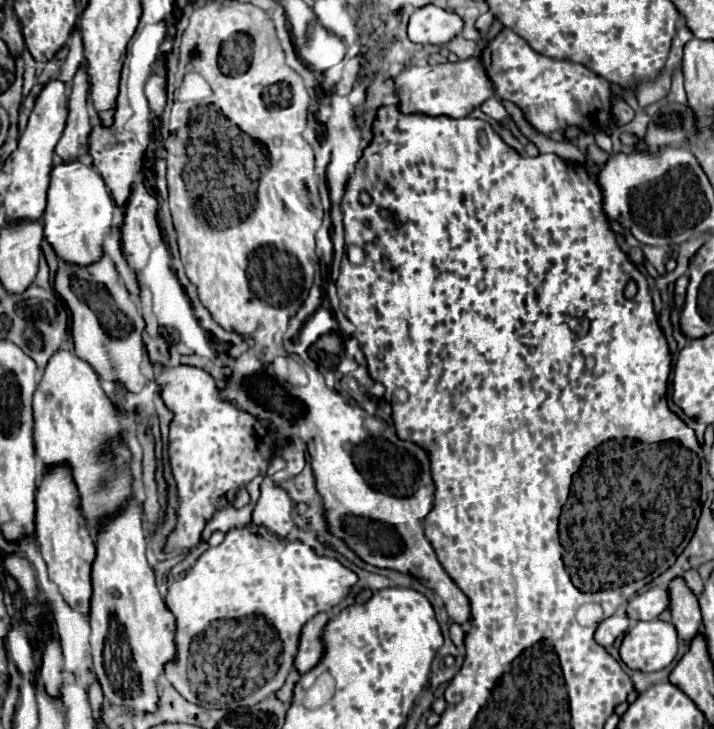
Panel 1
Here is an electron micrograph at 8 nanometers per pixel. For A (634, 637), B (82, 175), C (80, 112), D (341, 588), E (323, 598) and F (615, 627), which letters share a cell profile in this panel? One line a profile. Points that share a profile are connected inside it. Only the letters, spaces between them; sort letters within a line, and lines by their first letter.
A
B
C
D E
F

